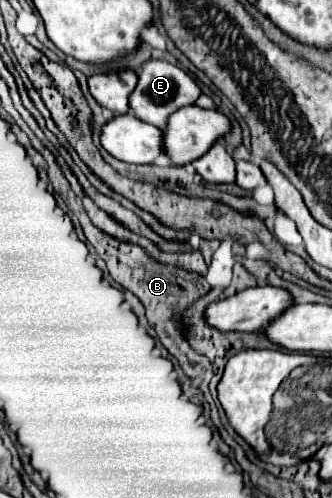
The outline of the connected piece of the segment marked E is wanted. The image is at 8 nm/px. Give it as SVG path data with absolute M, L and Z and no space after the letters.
M147 61L143 63L143 69L139 73L139 83L135 91L129 97L129 105L135 117L159 129L165 129L165 121L169 119L171 113L175 113L181 107L193 105L199 97L201 97L201 87L183 69L165 61Z

